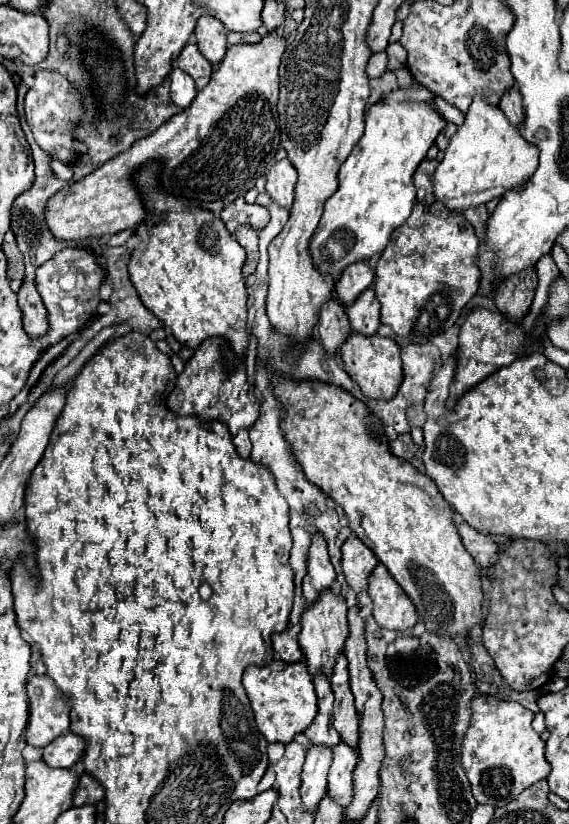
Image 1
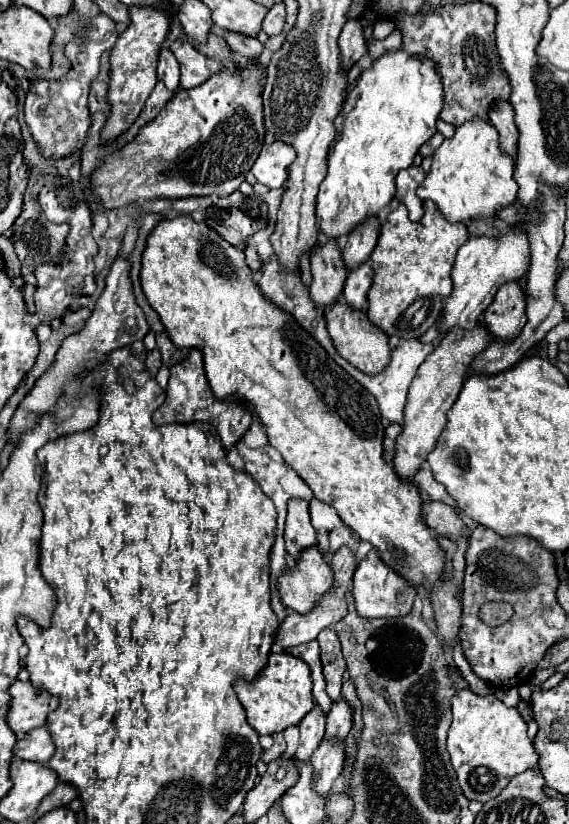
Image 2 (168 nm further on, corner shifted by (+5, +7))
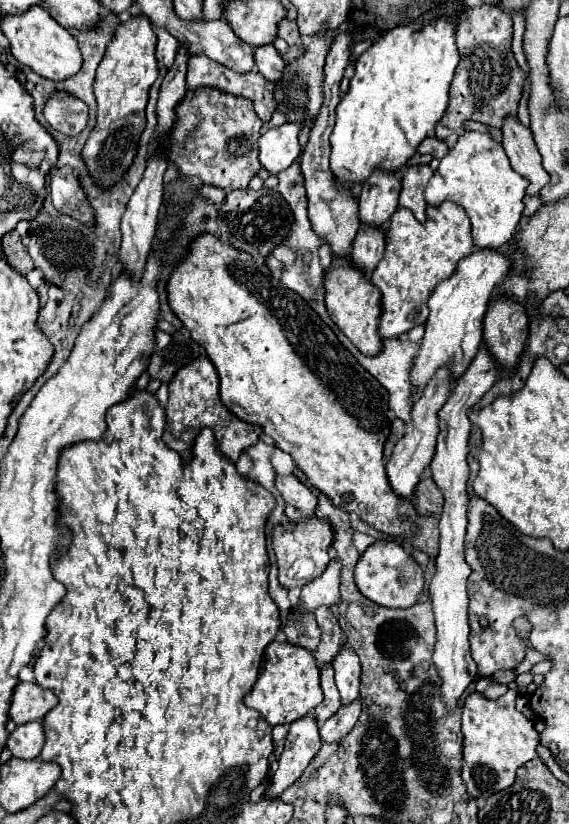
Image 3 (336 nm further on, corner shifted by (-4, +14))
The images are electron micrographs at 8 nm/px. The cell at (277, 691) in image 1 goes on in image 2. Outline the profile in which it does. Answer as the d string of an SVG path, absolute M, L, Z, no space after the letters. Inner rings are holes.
M270 653L266 667L254 677L254 681L246 683L238 679L234 683L234 691L238 701L242 703L246 711L248 723L260 733L260 735L272 735L278 731L284 731L290 725L298 725L306 713L314 707L312 697L312 679L310 669L302 659L296 659L290 653Z

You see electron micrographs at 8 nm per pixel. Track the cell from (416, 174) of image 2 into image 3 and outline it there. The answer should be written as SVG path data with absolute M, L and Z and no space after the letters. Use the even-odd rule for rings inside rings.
M427 164L407 166L407 170L403 174L403 188L401 188L401 196L399 196L399 206L413 210L413 214L419 222L425 220L427 202L423 198L423 188L431 176L433 176L433 170Z

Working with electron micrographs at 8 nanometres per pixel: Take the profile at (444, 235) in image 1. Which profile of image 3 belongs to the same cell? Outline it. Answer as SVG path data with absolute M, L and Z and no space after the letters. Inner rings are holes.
M443 202L439 206L427 206L427 220L421 224L415 220L409 208L399 208L385 232L385 256L375 268L371 282L381 290L381 322L379 332L383 338L393 338L409 332L411 328L425 324L429 316L427 300L435 286L455 272L455 264L475 248L471 238L471 224L463 208L455 202Z

